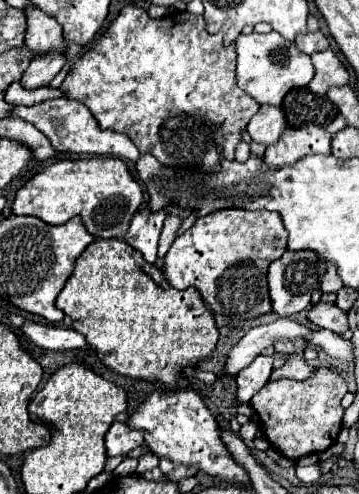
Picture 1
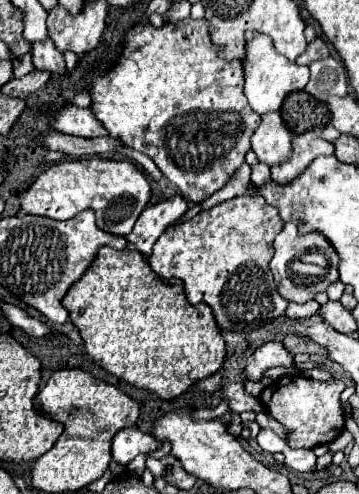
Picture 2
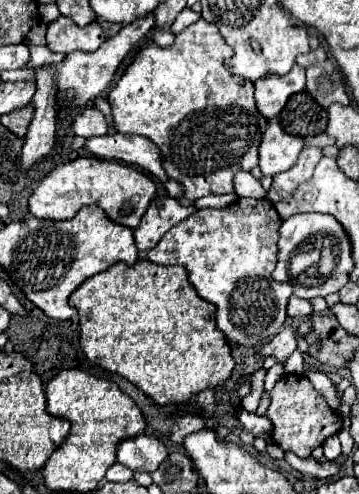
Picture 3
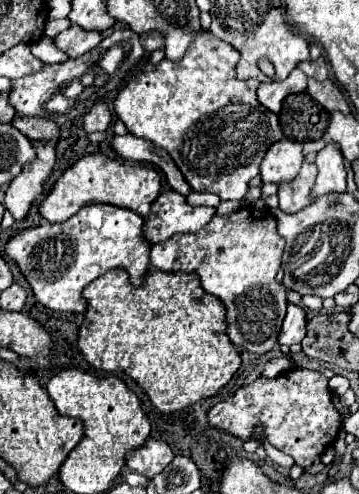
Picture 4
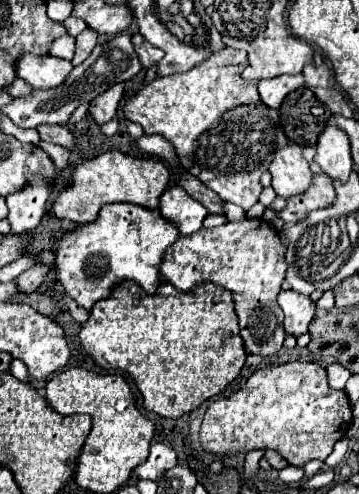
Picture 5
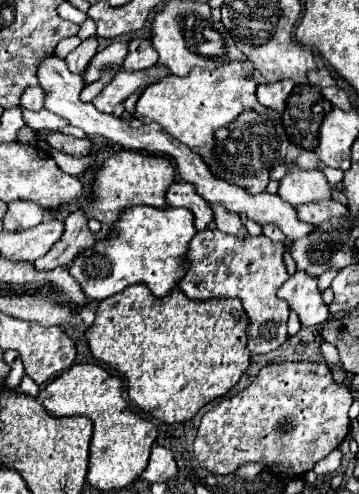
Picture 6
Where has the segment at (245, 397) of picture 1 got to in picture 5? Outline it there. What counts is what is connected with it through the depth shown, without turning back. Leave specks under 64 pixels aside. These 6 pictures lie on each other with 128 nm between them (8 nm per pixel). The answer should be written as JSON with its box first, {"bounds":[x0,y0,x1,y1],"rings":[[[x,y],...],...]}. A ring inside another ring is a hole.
{"bounds":[278,290,316,336],"rings":[[[282,290],[278,294],[278,304],[284,310],[286,334],[300,336],[308,332],[308,326],[316,316],[316,302],[310,300],[310,296],[304,296],[294,290]]]}

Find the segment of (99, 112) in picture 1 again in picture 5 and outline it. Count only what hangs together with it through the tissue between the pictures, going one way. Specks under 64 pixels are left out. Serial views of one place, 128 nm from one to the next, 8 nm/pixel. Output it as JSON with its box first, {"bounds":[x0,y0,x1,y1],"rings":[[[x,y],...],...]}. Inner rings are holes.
{"bounds":[124,48,288,210],"rings":[[[224,48],[204,60],[204,64],[196,64],[190,72],[172,74],[164,78],[156,78],[148,86],[142,86],[124,106],[124,116],[132,122],[142,124],[146,134],[162,134],[166,140],[176,144],[180,162],[192,176],[196,176],[204,186],[212,188],[222,200],[242,206],[250,210],[262,192],[260,176],[268,170],[272,156],[276,150],[288,144],[284,128],[280,124],[280,112],[262,104],[256,80],[244,80],[240,74],[248,64],[246,52]]]}

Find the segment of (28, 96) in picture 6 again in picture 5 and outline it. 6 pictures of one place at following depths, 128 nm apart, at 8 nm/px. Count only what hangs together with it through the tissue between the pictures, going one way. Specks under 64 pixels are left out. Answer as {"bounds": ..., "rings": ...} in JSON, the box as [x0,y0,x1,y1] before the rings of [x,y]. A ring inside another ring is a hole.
{"bounds":[8,80,34,98],"rings":[[[16,80],[16,84],[12,84],[12,88],[8,88],[8,92],[14,96],[14,98],[24,98],[24,96],[30,96],[32,92],[34,92],[34,88],[28,84],[28,82],[24,82],[24,80]]]}

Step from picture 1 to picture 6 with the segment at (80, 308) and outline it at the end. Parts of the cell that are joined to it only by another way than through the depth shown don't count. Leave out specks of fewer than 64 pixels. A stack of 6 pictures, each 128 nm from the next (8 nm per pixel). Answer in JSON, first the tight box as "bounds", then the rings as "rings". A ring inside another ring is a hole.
{"bounds":[86,284,250,424],"rings":[[[134,284],[98,304],[96,320],[86,332],[86,338],[96,360],[126,376],[128,398],[132,404],[166,424],[176,424],[192,420],[200,408],[224,396],[238,384],[250,366],[246,332],[248,316],[242,302],[236,298],[196,302],[176,288],[176,292],[170,292],[164,300],[158,300],[144,284]]]}

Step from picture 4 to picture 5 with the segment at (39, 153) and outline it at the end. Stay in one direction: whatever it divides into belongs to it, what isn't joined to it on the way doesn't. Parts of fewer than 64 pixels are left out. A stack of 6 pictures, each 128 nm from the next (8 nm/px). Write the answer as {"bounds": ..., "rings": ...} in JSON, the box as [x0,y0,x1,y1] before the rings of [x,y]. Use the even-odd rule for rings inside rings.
{"bounds":[6,180,48,234],"rings":[[[32,180],[28,188],[14,192],[6,198],[8,204],[8,222],[12,226],[12,232],[22,234],[34,230],[44,212],[46,212],[46,200],[48,200],[48,184],[40,184],[40,180]]]}

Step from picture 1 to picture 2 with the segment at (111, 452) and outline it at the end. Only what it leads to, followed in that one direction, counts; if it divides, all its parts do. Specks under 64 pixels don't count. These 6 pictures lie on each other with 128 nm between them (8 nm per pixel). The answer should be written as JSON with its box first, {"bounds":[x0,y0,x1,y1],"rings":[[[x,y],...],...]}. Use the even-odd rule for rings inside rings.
{"bounds":[112,426,160,464],"rings":[[[136,426],[122,428],[112,440],[112,460],[118,464],[130,464],[138,454],[150,454],[160,448],[160,440],[140,432]]]}

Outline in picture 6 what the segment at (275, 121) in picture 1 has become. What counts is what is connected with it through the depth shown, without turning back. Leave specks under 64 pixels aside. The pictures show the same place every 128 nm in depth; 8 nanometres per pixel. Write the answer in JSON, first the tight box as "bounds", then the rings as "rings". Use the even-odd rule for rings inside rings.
{"bounds":[280,164,332,206],"rings":[[[296,164],[280,182],[280,196],[288,200],[292,206],[328,200],[332,198],[332,188],[326,176],[320,170],[300,170]]]}

